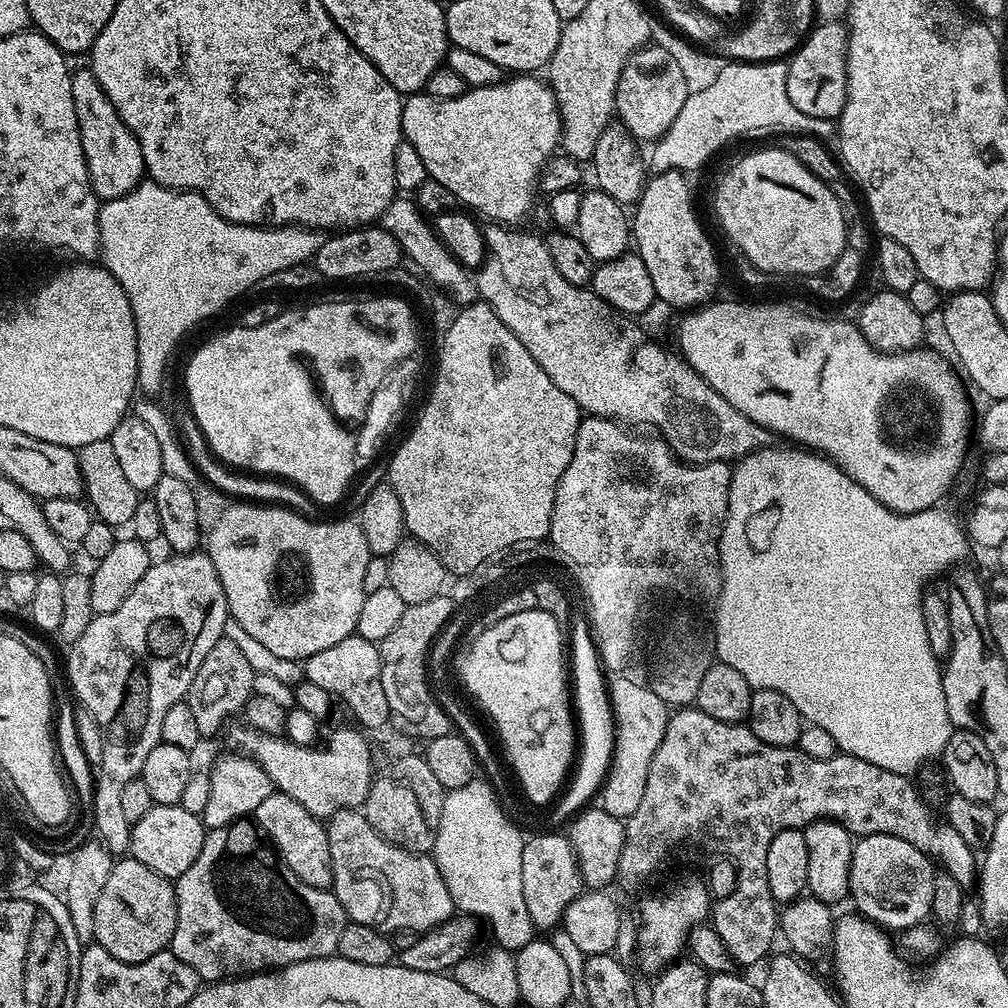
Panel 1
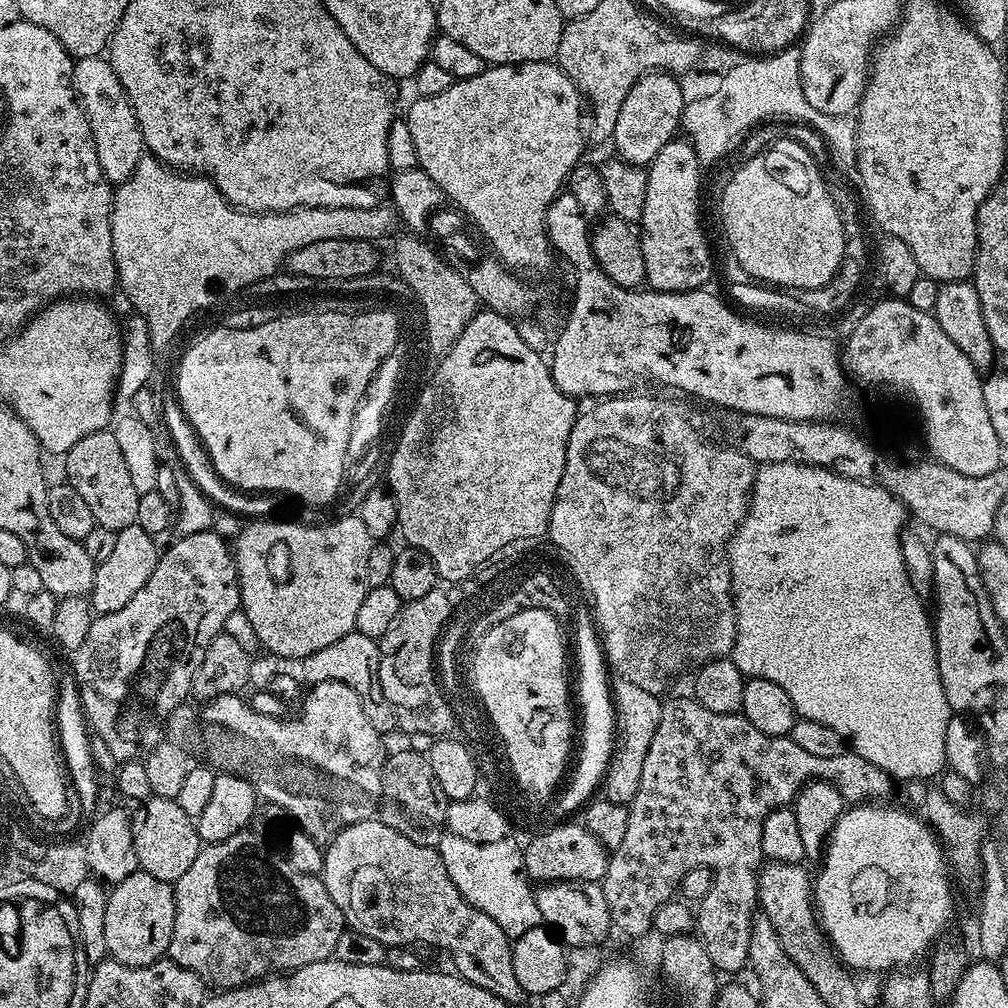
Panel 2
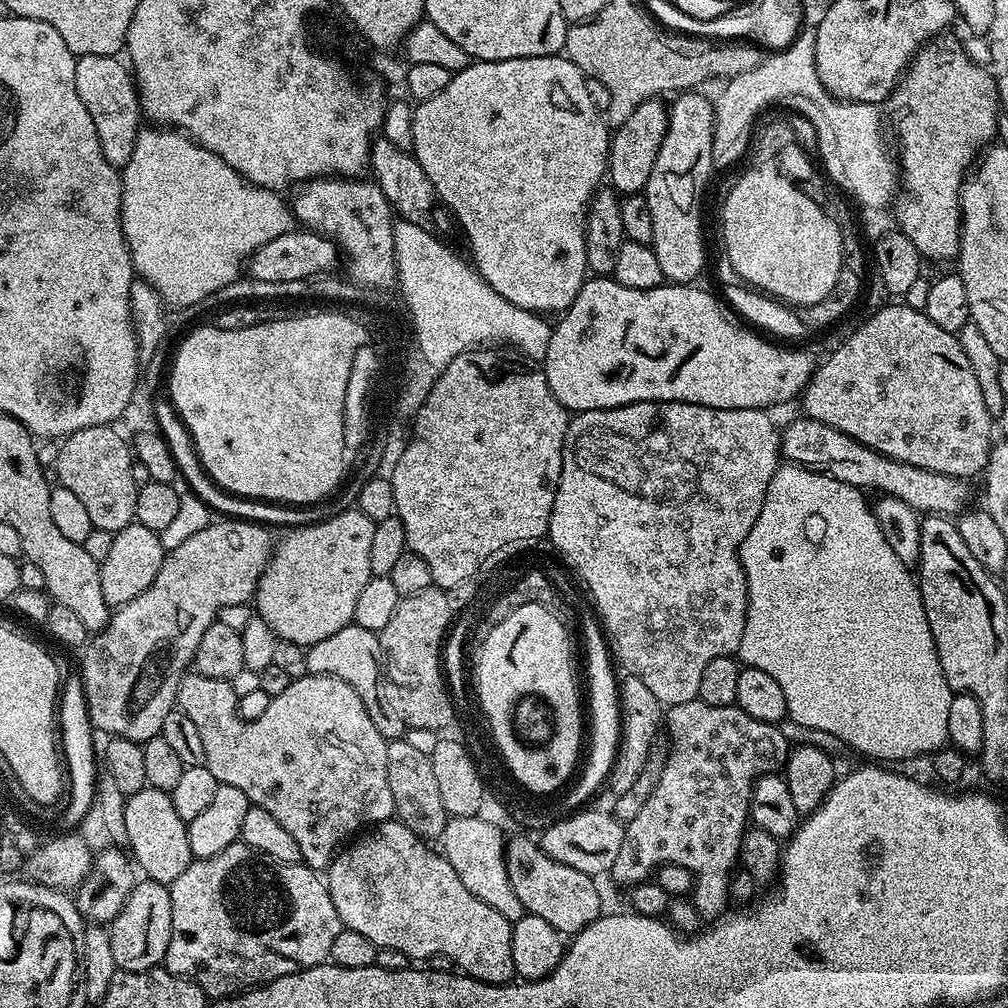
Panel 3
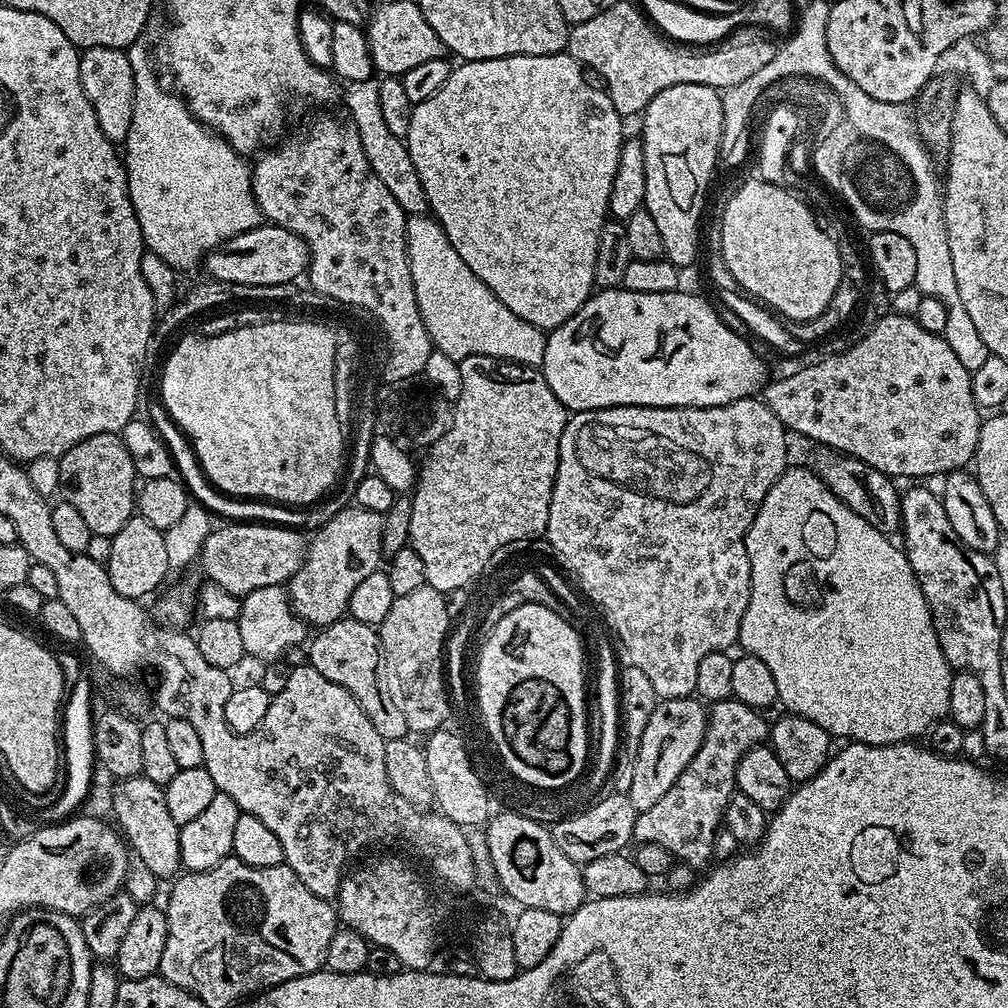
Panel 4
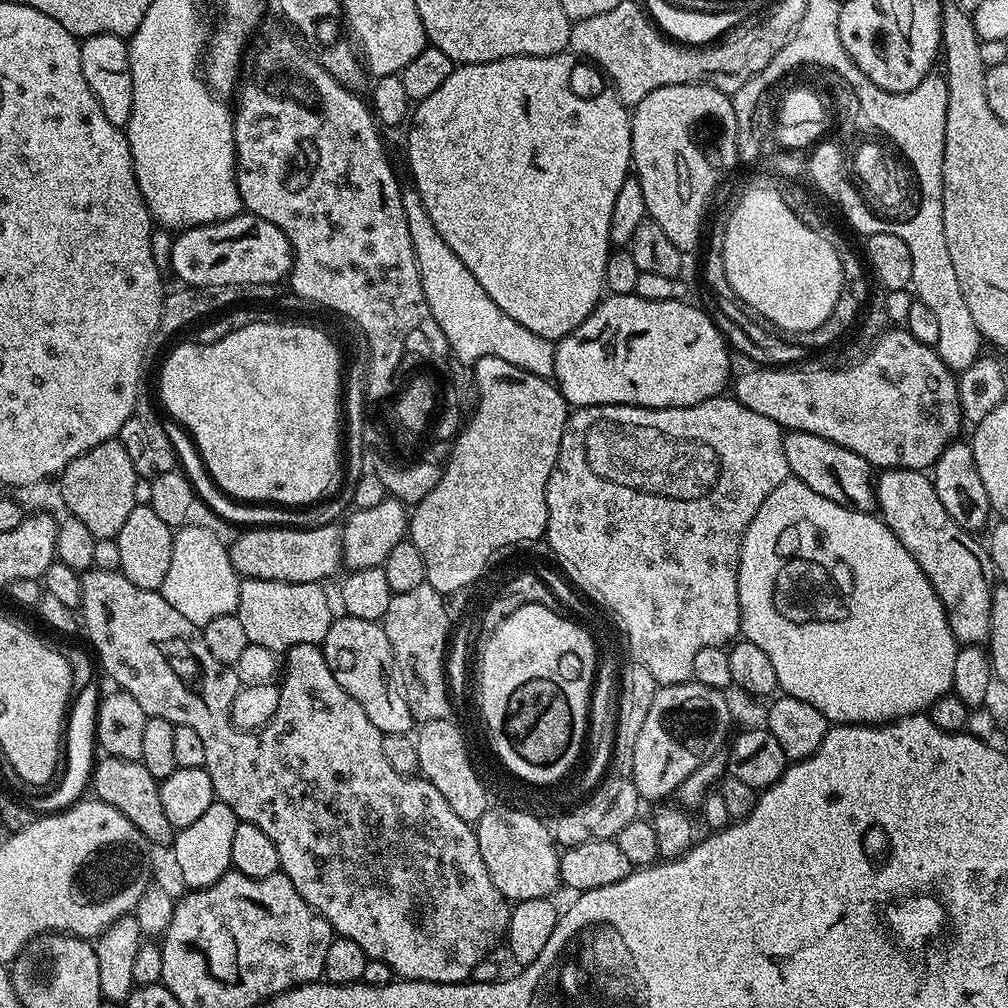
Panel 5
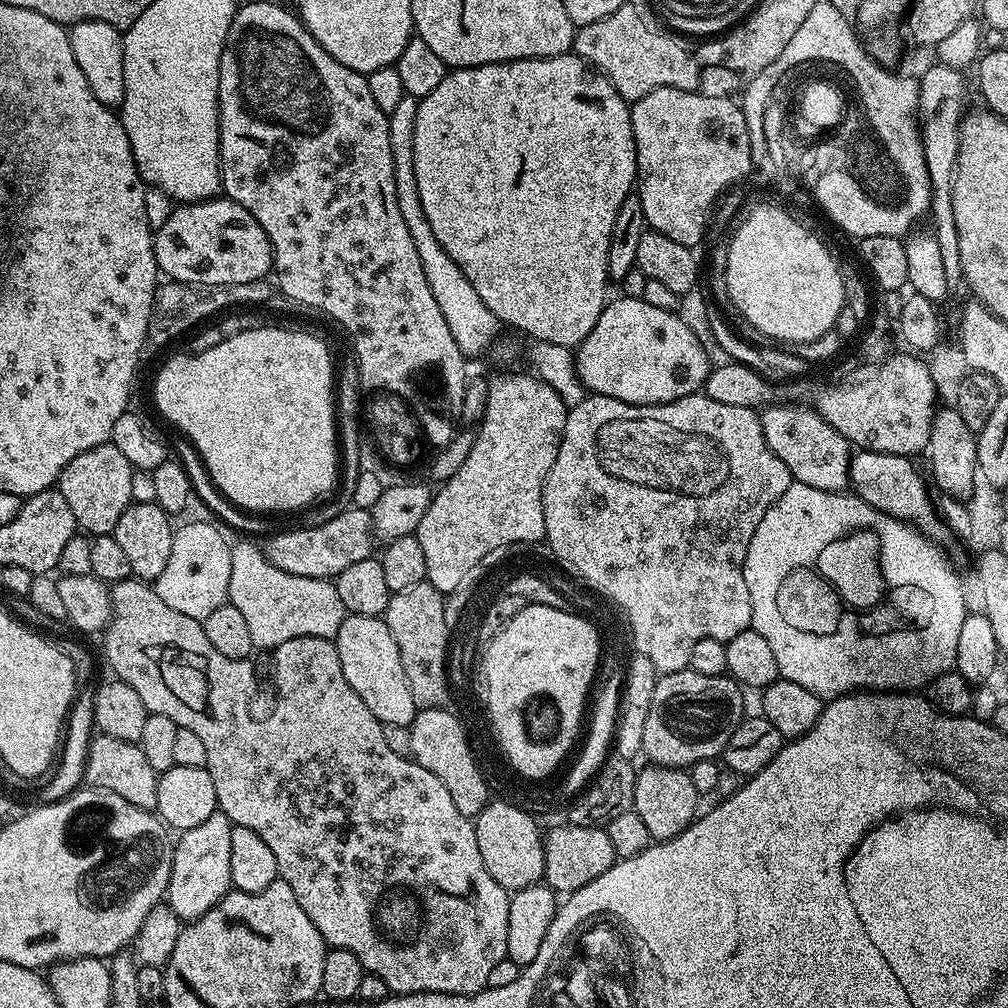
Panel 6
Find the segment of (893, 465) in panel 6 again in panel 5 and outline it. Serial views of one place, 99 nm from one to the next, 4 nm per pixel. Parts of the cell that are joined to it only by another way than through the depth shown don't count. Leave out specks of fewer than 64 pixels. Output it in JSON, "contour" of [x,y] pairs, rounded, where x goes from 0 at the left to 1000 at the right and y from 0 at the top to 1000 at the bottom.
{"contour":[[[879,464],[868,473],[869,504],[877,521],[911,558],[923,581],[937,598],[937,608],[949,640],[972,641],[982,629],[982,601],[986,582],[986,564],[979,543],[967,535],[942,510],[925,481],[924,471],[902,464]]]}

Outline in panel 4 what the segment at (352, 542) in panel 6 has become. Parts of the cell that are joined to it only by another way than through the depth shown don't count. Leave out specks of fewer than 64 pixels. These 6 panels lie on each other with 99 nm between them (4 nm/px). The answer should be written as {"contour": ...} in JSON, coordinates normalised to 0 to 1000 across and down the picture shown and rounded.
{"contour":[[[222,518],[219,524],[218,521],[211,523],[204,534],[196,553],[196,563],[206,570],[205,574],[209,578],[239,593],[247,591],[252,585],[260,585],[260,581],[282,581],[302,557],[304,536],[298,531],[299,529],[289,522],[275,522],[265,518]]]}

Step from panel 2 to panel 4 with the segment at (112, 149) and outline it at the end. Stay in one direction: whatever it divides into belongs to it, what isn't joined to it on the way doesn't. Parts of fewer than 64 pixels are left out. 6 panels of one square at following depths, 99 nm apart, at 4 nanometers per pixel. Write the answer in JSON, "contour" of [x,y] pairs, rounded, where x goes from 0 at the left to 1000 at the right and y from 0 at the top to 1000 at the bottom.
{"contour":[[[93,46],[79,52],[81,89],[93,105],[93,117],[101,125],[101,133],[110,143],[119,145],[129,133],[129,117],[133,117],[133,69],[126,51],[109,46]]]}

